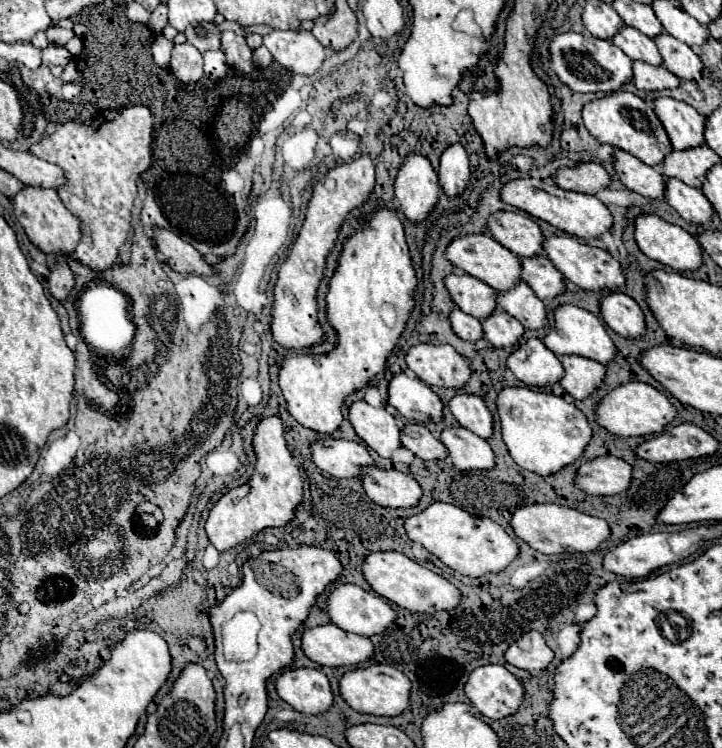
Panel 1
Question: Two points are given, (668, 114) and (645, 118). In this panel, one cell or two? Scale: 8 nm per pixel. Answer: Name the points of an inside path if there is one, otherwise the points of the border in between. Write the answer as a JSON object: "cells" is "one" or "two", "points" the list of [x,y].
{"cells":"two","points":[[650,103],[655,115],[657,115],[658,120],[662,123],[662,128],[665,128],[666,136],[669,136],[672,150]]}

